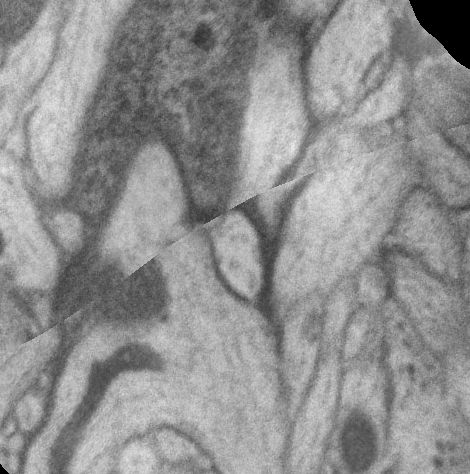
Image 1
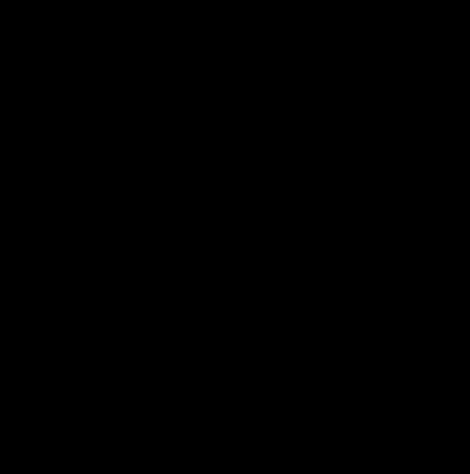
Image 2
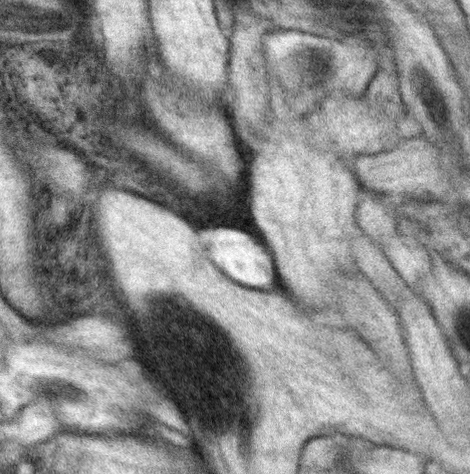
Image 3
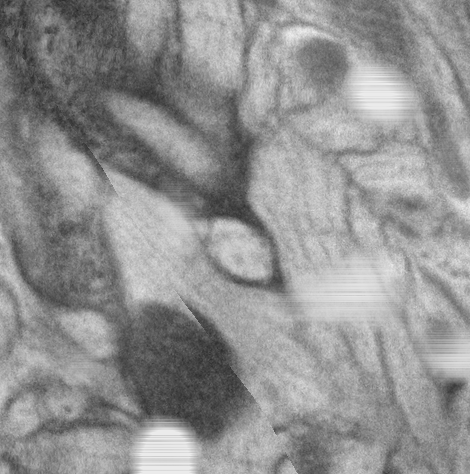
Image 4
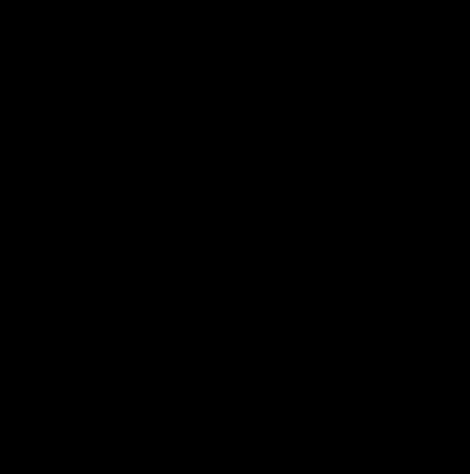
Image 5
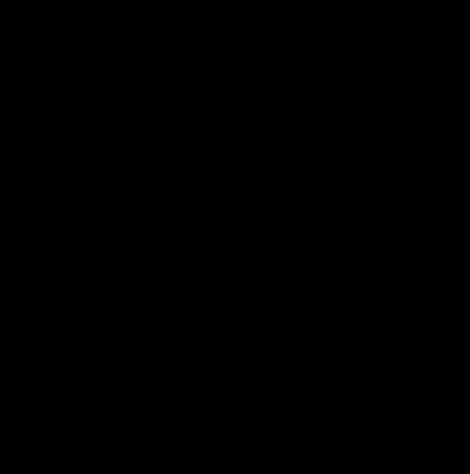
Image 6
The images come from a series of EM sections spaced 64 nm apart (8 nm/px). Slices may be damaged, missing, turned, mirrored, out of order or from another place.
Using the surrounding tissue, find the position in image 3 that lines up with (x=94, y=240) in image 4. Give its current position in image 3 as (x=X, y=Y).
(x=80, y=242)

